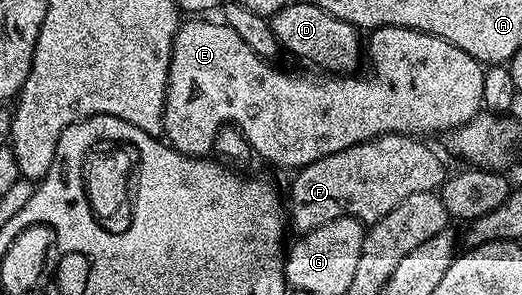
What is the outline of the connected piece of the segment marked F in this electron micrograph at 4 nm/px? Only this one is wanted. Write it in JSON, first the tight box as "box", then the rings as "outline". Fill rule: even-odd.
{"box":[287,135,447,233],"outline":[[[380,135],[300,168],[289,187],[289,199],[287,195],[287,219],[292,230],[294,227],[297,233],[304,233],[319,229],[319,225],[327,225],[327,221],[335,221],[339,217],[351,217],[372,225],[387,217],[387,213],[391,213],[395,205],[407,201],[407,197],[424,191],[437,191],[447,178],[447,170],[440,157],[425,143],[428,142],[411,135]]]}

